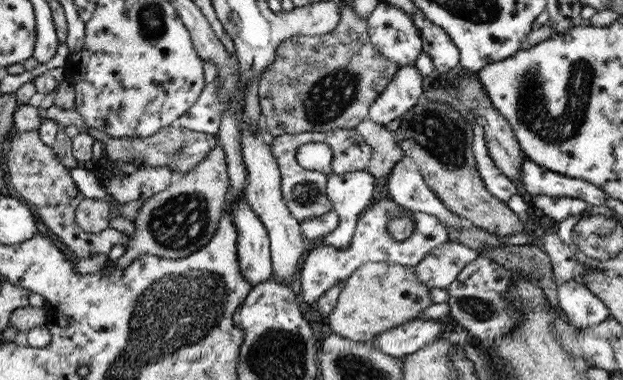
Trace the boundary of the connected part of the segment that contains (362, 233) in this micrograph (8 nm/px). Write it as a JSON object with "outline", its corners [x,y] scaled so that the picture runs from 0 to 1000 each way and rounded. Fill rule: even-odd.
{"outline":[[[623,524],[599,529],[594,545],[576,568],[563,639],[555,650],[538,653],[526,642],[496,647],[494,671],[491,671],[486,703],[482,708],[483,789],[488,789],[491,803],[502,808],[523,763],[539,753],[543,742],[555,739],[573,703],[587,689],[618,687],[652,700],[671,697],[687,663],[706,650],[719,632],[719,603],[698,568],[648,555],[642,539]],[[640,566],[653,566],[665,579],[665,613],[648,634],[629,629],[620,608],[620,595],[623,595],[628,571],[640,571]]]}

